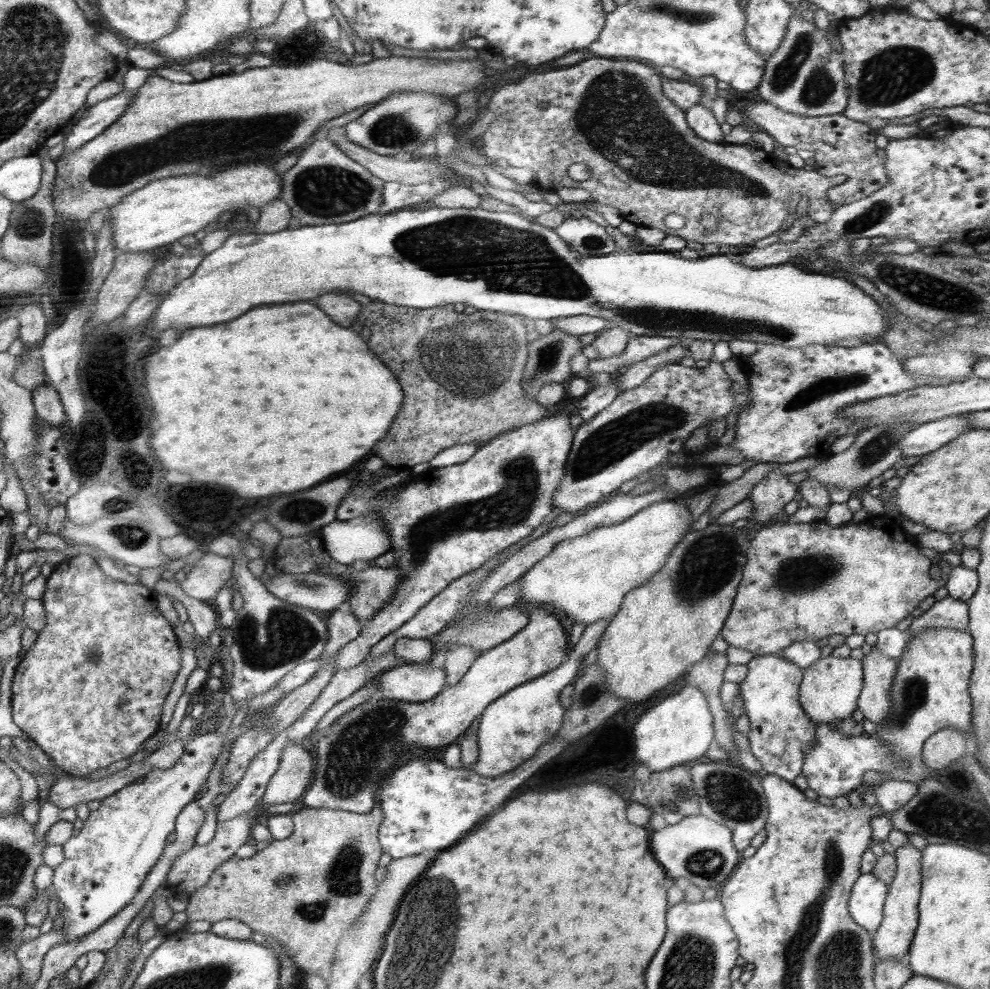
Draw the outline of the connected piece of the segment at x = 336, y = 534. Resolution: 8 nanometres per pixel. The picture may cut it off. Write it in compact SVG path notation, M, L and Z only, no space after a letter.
M371 514L347 521L333 520L318 531L327 554L338 564L348 566L357 560L371 561L390 551L390 538L384 526L384 519Z

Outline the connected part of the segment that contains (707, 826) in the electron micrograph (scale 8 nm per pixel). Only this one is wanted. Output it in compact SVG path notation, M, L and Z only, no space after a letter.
M700 814L687 816L678 824L668 824L664 830L652 832L650 846L654 858L672 878L682 878L703 889L720 890L724 881L742 859L733 843L732 829Z

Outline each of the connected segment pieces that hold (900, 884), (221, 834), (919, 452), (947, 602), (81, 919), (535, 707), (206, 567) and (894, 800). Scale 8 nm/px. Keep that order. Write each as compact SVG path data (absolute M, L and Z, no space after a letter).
M911 843L896 849L897 869L892 884L887 888L881 925L872 935L873 950L877 960L904 958L912 942L919 921L919 898L921 895L922 853Z
M259 801L249 812L228 821L218 821L214 838L208 844L202 846L195 843L190 850L186 850L174 860L167 876L169 888L173 892L183 892L190 895L191 892L203 887L219 864L231 859L238 852L240 846L253 842L251 826L252 823L258 821L263 811L263 803Z
M963 413L944 417L908 430L898 443L903 456L923 456L969 431L973 426L965 418L966 415Z
M951 597L938 600L921 616L912 621L908 630L921 632L929 628L955 628L967 630L969 625L969 606Z
M273 706L251 713L254 714L252 718L244 719L244 722L230 733L217 734L213 731L196 734L187 739L182 757L174 764L174 767L166 770L163 768L150 770L143 776L142 782L130 783L118 792L103 798L101 800L102 816L100 816L100 807L97 810L91 810L78 835L72 835L72 838L62 845L65 857L62 864L54 870L52 886L56 889L58 899L64 904L64 909L61 911L65 927L64 943L74 942L94 932L134 898L148 871L162 856L168 844L166 838L175 832L176 818L190 801L198 798L198 792L202 784L206 783L206 778L216 764L216 759L222 754L222 750L226 750L226 742L231 746L236 738L246 731L254 727L269 728L271 725Z
M600 619L589 624L574 649L556 669L512 688L484 709L476 736L479 755L470 769L486 778L510 772L532 758L542 744L558 733L566 711L559 701L560 691L577 678L581 663L586 654L599 644L607 623L608 620Z
M208 552L193 565L186 579L180 582L188 598L210 602L218 595L218 590L232 581L232 557Z
M886 779L875 786L875 797L883 812L888 814L903 808L905 804L916 796L919 786L903 780Z

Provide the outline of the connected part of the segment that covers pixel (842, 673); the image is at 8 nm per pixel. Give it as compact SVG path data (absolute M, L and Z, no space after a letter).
M828 655L803 670L799 703L813 723L829 724L834 720L852 717L863 687L862 661L856 658L837 658Z

